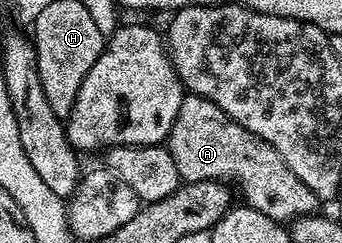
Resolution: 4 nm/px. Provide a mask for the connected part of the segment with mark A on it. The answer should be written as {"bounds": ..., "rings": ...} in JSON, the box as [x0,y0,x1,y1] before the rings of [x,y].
{"bounds":[168,95,320,223],"rings":[[[193,95],[183,96],[182,106],[176,115],[176,123],[172,123],[172,131],[168,138],[168,148],[172,159],[176,163],[176,171],[181,175],[183,182],[187,181],[221,181],[229,183],[242,192],[242,197],[249,208],[260,211],[268,215],[268,219],[279,223],[289,223],[295,217],[308,217],[319,208],[320,202],[317,195],[312,192],[307,185],[284,163],[280,151],[272,147],[262,137],[254,133],[249,133],[240,123],[236,123],[216,103],[212,103],[206,97],[196,97]]]}

